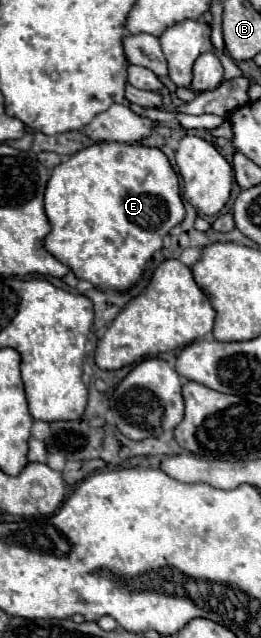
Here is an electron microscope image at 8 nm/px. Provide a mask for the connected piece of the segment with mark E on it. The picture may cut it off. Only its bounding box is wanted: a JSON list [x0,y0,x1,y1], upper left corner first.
[45,142,185,290]

